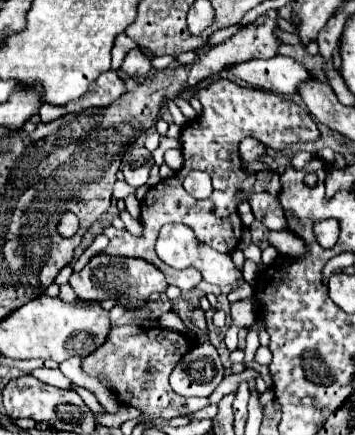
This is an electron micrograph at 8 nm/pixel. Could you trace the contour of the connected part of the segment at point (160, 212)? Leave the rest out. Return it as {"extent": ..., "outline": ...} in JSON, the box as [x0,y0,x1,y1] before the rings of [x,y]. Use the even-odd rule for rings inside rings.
{"extent":[101,77,321,291],"outline":[[[219,77],[219,79],[213,79],[207,87],[197,89],[195,97],[201,101],[203,113],[181,129],[181,153],[185,157],[185,163],[173,177],[159,181],[155,187],[151,187],[147,191],[145,199],[141,201],[139,221],[143,219],[143,223],[141,223],[143,235],[135,237],[135,235],[127,233],[125,229],[115,229],[113,225],[109,225],[103,229],[103,235],[109,239],[109,245],[101,251],[103,255],[141,257],[141,259],[153,263],[155,267],[159,267],[165,273],[167,283],[179,287],[181,291],[195,289],[201,281],[201,275],[193,267],[171,269],[169,265],[165,265],[165,263],[161,263],[160,259],[157,259],[157,255],[153,251],[153,241],[157,239],[157,233],[161,227],[169,221],[191,225],[199,243],[213,247],[215,251],[221,251],[221,253],[231,253],[243,235],[241,217],[237,213],[237,205],[241,203],[239,193],[249,197],[253,191],[253,185],[257,181],[257,173],[251,173],[241,165],[241,159],[239,159],[241,139],[255,137],[261,143],[269,145],[271,149],[281,151],[281,149],[289,149],[291,145],[297,145],[297,143],[313,143],[321,137],[317,123],[309,117],[309,113],[279,93],[243,87],[225,77]],[[191,169],[201,169],[211,175],[211,179],[213,179],[211,197],[199,201],[195,197],[189,197],[189,193],[185,193],[181,181]]]}

